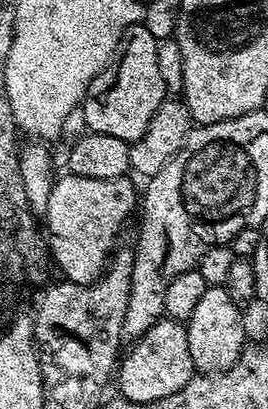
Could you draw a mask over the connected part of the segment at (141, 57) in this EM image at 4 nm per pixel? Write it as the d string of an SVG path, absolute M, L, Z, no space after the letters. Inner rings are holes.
M143 22L135 23L129 29L125 29L109 65L104 71L97 73L82 101L88 132L96 131L105 133L109 137L121 137L121 141L132 144L139 140L145 129L149 129L149 121L153 121L153 113L157 113L157 109L169 95L165 89L165 81L161 81L161 72L157 65L158 48L159 40L153 37L153 33L149 33L149 29L145 29Z

